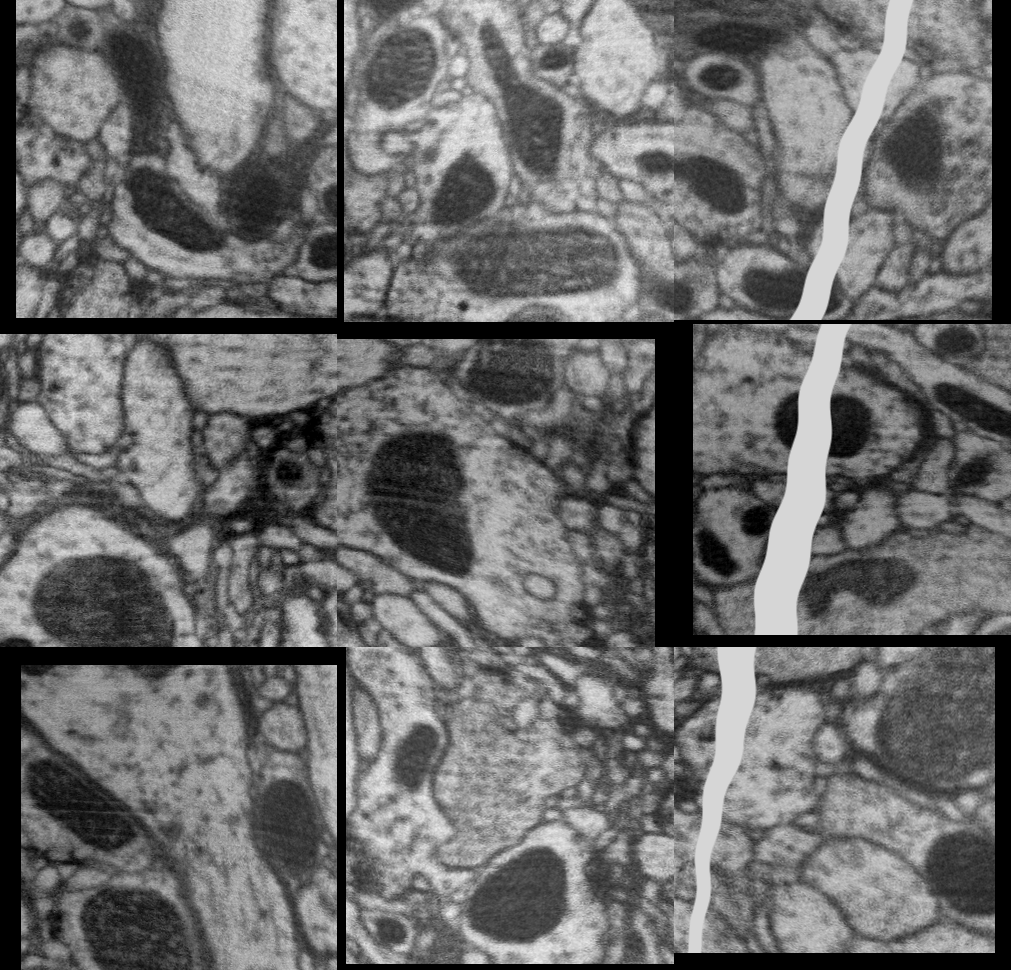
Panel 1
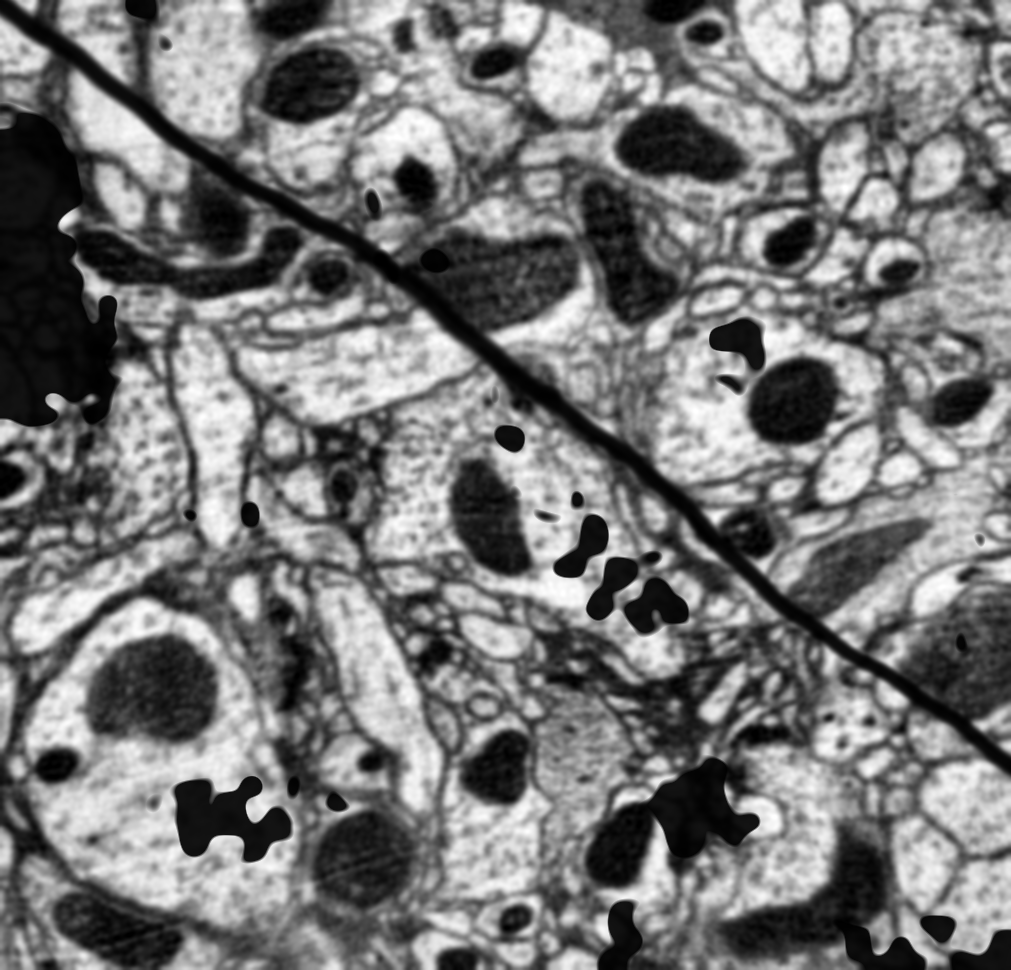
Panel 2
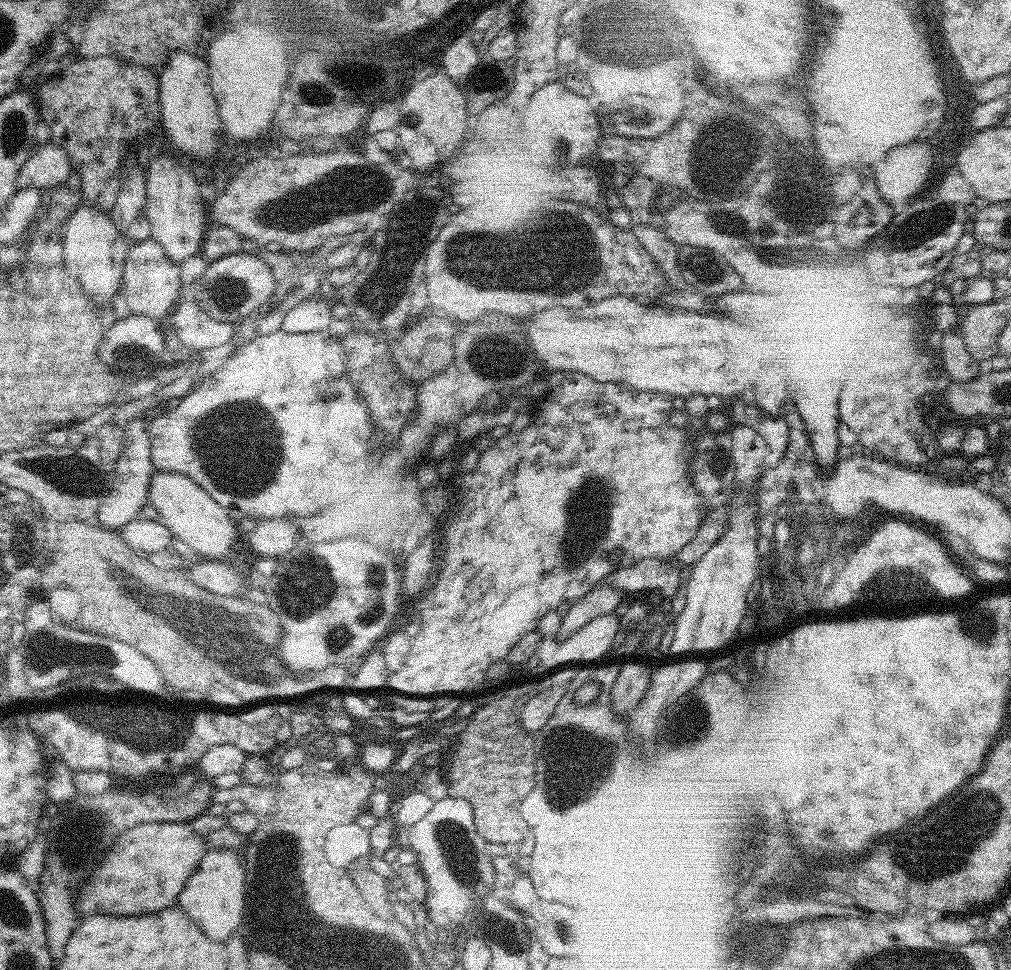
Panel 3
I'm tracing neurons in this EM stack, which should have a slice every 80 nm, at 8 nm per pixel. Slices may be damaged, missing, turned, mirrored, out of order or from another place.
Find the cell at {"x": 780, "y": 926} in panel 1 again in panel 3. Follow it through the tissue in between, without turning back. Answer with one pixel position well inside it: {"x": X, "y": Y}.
{"x": 214, "y": 894}

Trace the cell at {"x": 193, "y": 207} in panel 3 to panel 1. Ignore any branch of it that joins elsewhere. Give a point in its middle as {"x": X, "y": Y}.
{"x": 859, "y": 251}

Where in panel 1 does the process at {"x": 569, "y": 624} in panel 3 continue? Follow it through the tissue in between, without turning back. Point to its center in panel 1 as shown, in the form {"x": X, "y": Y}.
{"x": 377, "y": 575}

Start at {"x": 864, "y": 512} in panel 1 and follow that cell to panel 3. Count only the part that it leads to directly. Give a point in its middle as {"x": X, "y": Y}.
{"x": 192, "y": 517}

